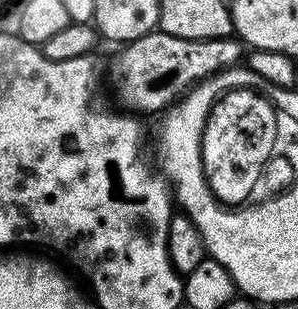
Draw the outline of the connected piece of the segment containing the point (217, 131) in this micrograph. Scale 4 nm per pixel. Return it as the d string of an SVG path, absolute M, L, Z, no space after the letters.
M232 89L222 94L221 99L210 109L205 129L202 132L202 173L215 197L226 205L233 201L239 201L244 196L253 196L264 167L271 155L273 157L277 148L276 127L280 117L273 102L262 95L255 89Z

